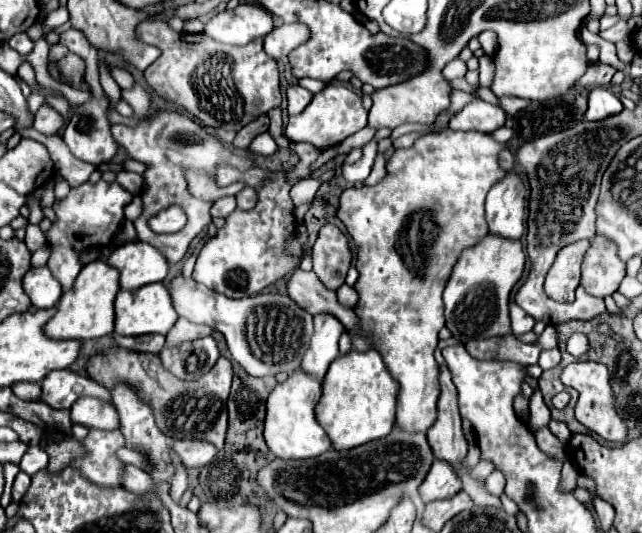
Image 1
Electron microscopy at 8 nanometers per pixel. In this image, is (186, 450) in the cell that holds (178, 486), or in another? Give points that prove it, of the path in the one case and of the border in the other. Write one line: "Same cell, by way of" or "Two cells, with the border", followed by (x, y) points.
Two cells, with the border (171, 448), (175, 451), (176, 457), (178, 457), (180, 463), (189, 471)

